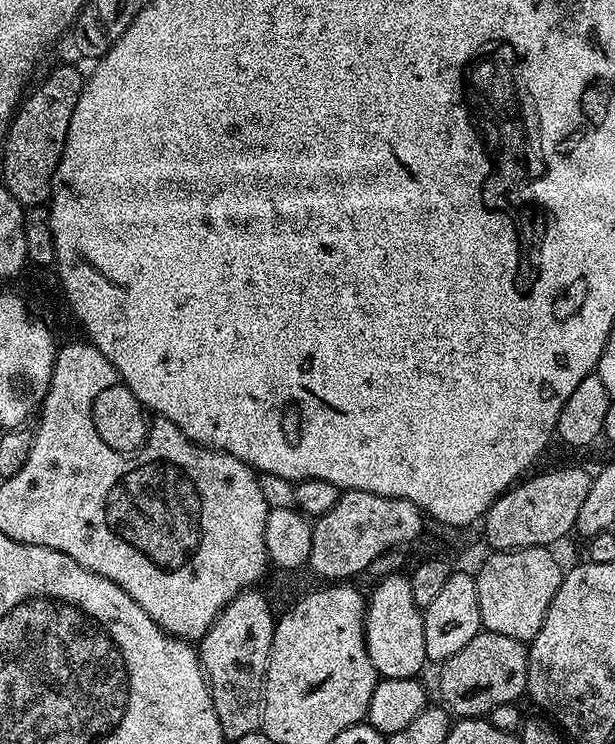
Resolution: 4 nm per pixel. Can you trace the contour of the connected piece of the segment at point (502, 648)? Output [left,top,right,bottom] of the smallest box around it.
[440,630,528,718]

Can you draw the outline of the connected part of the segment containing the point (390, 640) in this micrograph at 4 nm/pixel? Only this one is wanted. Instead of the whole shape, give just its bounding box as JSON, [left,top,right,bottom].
[364,576,428,678]

